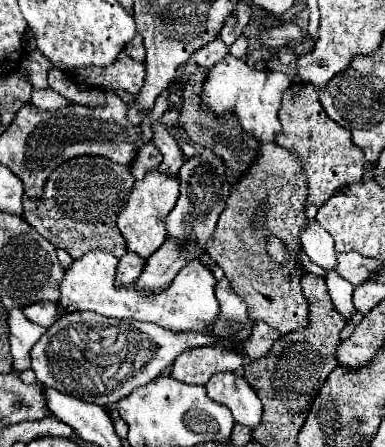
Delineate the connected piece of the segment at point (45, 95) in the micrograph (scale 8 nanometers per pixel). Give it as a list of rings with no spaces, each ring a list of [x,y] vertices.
[[[46,88],[46,90],[32,90],[32,104],[36,104],[36,108],[40,110],[58,110],[58,108],[66,108],[66,104],[70,104],[70,100],[66,100],[64,96],[60,96],[58,92]]]

